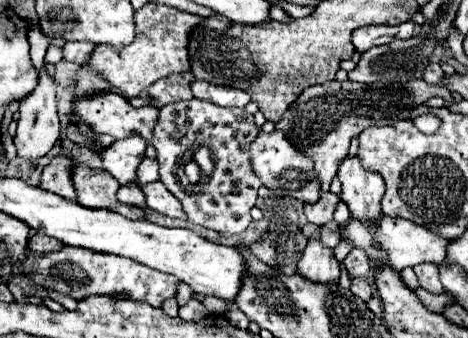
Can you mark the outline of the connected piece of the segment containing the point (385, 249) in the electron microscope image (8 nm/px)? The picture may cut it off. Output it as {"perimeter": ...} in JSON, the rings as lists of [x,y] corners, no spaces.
{"perimeter":[[[383,215],[375,223],[373,233],[361,221],[349,219],[349,225],[341,227],[341,237],[347,239],[353,247],[359,247],[359,249],[367,251],[373,265],[383,265],[385,263],[385,265],[389,265],[397,271],[401,271],[405,267],[415,267],[419,263],[441,265],[447,257],[447,245],[449,245],[449,239],[437,237],[437,233],[433,233],[431,229],[425,229],[423,225],[417,225],[417,223],[407,221],[407,219],[393,219],[393,217],[387,217],[387,215]]]}

